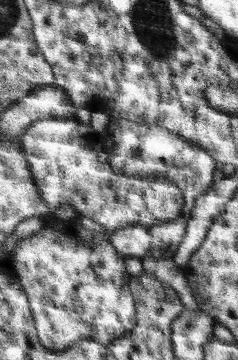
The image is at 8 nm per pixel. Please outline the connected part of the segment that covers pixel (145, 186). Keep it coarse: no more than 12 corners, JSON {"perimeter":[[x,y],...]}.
{"perimeter":[[67,118],[22,135],[49,219],[64,204],[111,233],[178,219],[167,179],[125,177]]}

